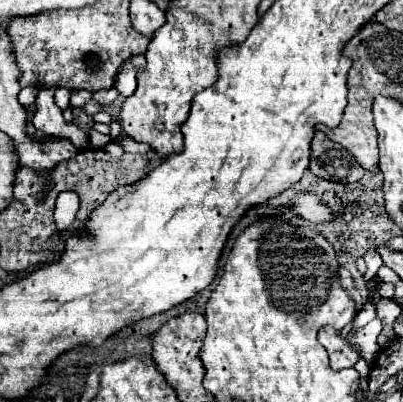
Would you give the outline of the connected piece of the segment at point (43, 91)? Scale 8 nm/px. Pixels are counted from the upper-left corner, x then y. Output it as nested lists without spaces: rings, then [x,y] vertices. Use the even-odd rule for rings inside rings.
[[[40,86],[36,94],[36,112],[34,112],[34,126],[50,136],[64,136],[68,138],[76,148],[82,148],[88,144],[86,134],[78,126],[70,126],[62,118],[62,110],[54,104],[54,86]]]

